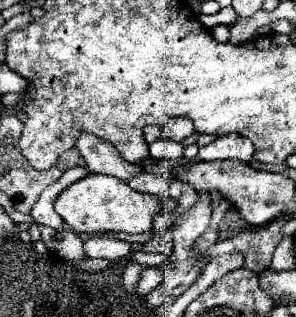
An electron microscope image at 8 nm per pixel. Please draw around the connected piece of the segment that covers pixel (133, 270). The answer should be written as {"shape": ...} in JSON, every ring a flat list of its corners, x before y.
{"shape":[[128,261,128,267,124,269,124,275,122,275,122,281,124,281,124,289,126,293,134,295,136,293,136,285,138,285,138,279,140,279,140,273,142,273,144,267]]}

